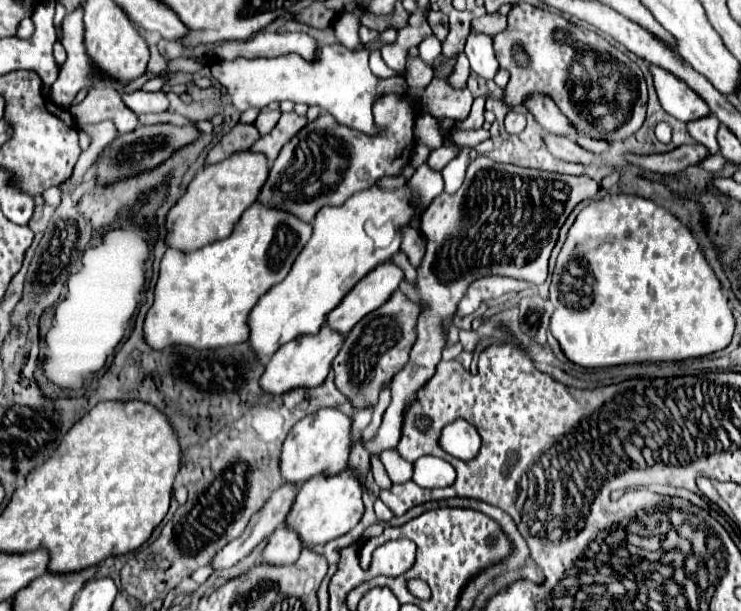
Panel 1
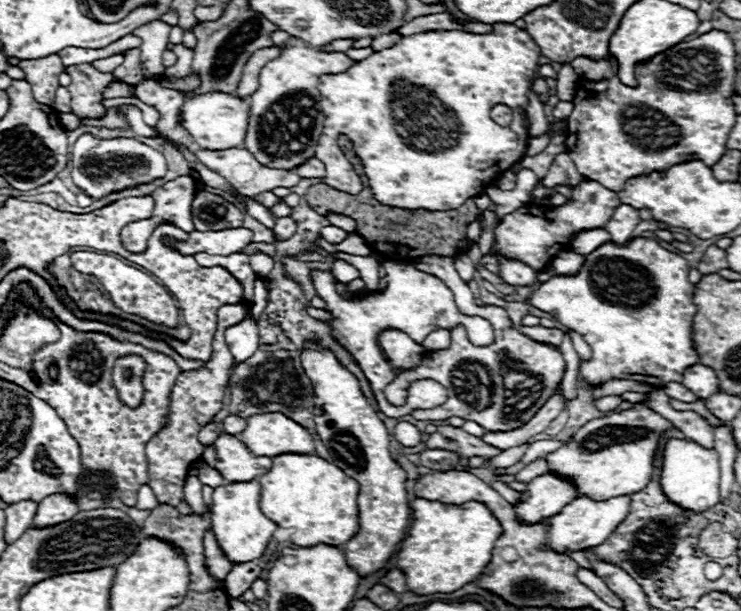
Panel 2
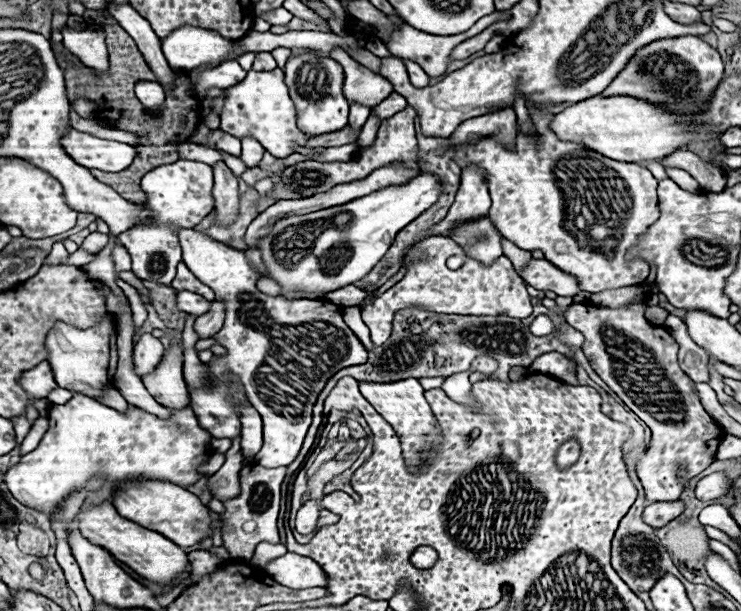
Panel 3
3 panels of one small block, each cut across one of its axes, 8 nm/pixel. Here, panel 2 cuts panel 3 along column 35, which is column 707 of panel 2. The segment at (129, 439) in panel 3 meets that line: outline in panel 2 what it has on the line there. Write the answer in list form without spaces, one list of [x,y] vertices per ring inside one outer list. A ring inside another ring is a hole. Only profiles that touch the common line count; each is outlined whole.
[[[668,440],[664,448],[664,466],[660,478],[664,494],[680,504],[686,510],[708,510],[720,502],[720,466],[718,466],[718,452],[706,450],[696,442],[688,440]]]

